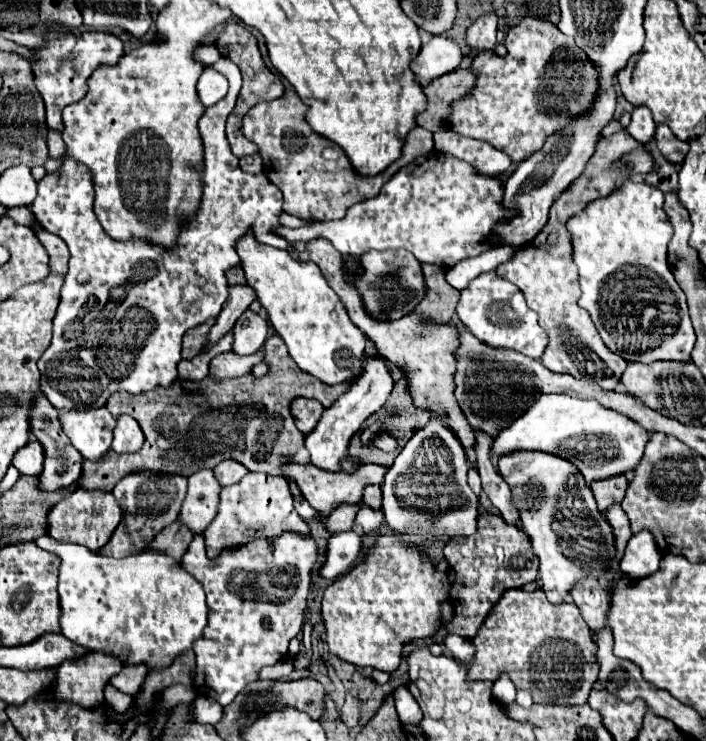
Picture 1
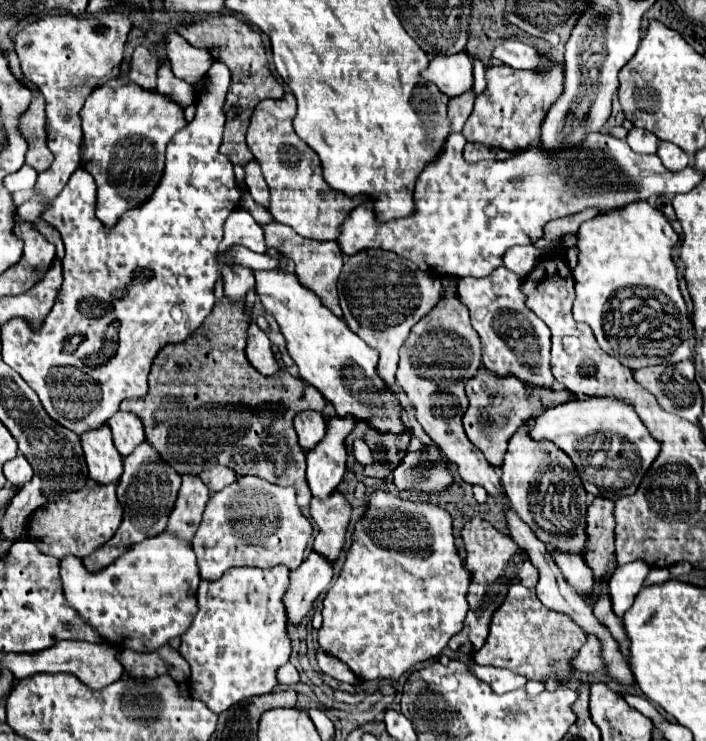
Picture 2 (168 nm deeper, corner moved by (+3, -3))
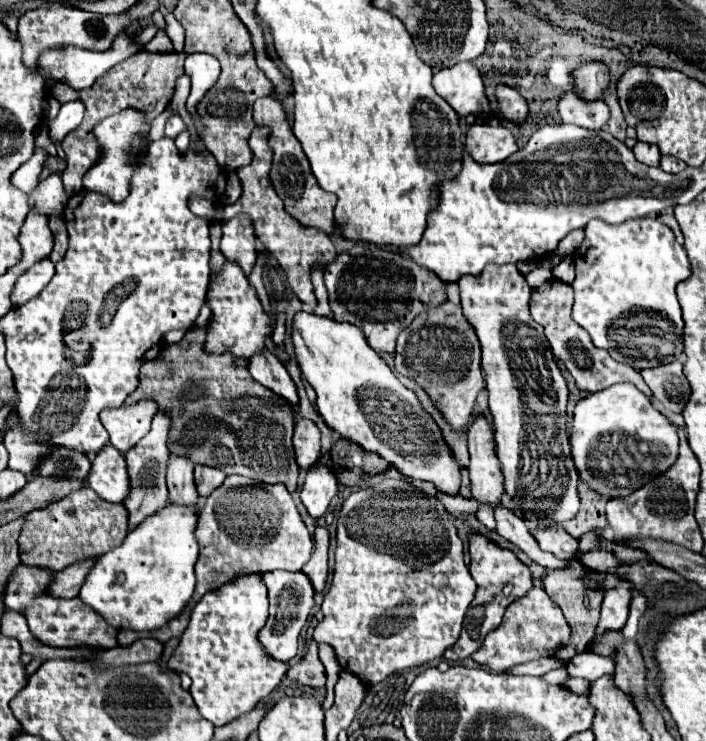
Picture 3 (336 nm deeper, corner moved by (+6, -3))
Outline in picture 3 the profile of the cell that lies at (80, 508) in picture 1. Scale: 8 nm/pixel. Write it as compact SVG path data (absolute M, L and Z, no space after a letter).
M80 487L68 497L50 503L48 507L34 509L26 515L22 533L18 537L20 559L26 565L50 567L54 571L62 571L68 565L88 559L100 557L106 551L118 547L128 533L128 513L120 503L108 503L100 499L90 487Z

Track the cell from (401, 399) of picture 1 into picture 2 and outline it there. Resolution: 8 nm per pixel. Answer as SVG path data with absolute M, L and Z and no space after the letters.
M357 423L353 427L353 431L351 431L351 437L353 437L353 441L363 439L369 447L373 445L371 447L373 453L377 453L379 449L387 451L385 453L387 455L385 463L391 463L393 465L391 469L395 469L403 461L403 457L407 453L407 447L409 447L409 433L403 433L403 435L391 435L391 433L379 435L379 433L373 433L373 429L369 429L365 423Z

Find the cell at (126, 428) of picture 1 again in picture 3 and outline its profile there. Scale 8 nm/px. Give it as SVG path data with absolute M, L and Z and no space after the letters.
M140 401L130 407L122 405L118 409L104 409L100 413L100 421L110 435L110 443L120 453L126 453L150 431L150 423L156 411L158 405L154 401Z

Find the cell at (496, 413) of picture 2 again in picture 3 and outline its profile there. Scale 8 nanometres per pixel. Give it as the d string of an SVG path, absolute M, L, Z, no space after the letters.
M478 415L468 429L470 481L474 499L496 505L504 493L500 465L494 453L494 427L486 415Z

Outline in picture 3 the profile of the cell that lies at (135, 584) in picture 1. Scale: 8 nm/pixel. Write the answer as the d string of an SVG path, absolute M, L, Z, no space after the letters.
M168 503L130 531L120 547L96 561L78 597L114 629L152 631L168 625L184 611L194 593L194 563L198 559L198 543L194 539L196 519L196 507Z

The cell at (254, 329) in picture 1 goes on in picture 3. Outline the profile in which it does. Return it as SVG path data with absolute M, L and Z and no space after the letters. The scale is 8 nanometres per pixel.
M268 349L258 351L250 359L250 375L260 385L264 385L270 391L274 391L276 395L282 395L284 399L288 399L294 407L298 405L298 393L296 393L294 381L290 379L282 361L274 353L270 353Z

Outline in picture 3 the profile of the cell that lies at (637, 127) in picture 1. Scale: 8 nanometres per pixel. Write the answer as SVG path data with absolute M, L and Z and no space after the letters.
M636 143L634 145L634 155L640 163L644 165L658 165L660 163L660 149L656 145L650 145L650 143Z

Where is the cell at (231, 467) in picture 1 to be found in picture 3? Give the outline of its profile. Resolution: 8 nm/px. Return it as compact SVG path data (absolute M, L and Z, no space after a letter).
M196 465L194 469L194 481L196 481L196 489L202 497L208 497L216 487L222 485L222 481L226 479L226 475L214 467L206 467L206 465Z

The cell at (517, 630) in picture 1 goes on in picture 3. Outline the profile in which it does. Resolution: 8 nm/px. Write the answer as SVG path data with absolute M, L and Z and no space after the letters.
M536 581L530 593L526 593L526 597L520 597L520 601L514 601L506 607L502 623L498 625L498 629L486 635L482 647L472 655L472 659L490 671L504 673L524 661L554 655L568 639L570 639L570 625L562 615L562 609L554 605L554 601L542 589L542 583Z

